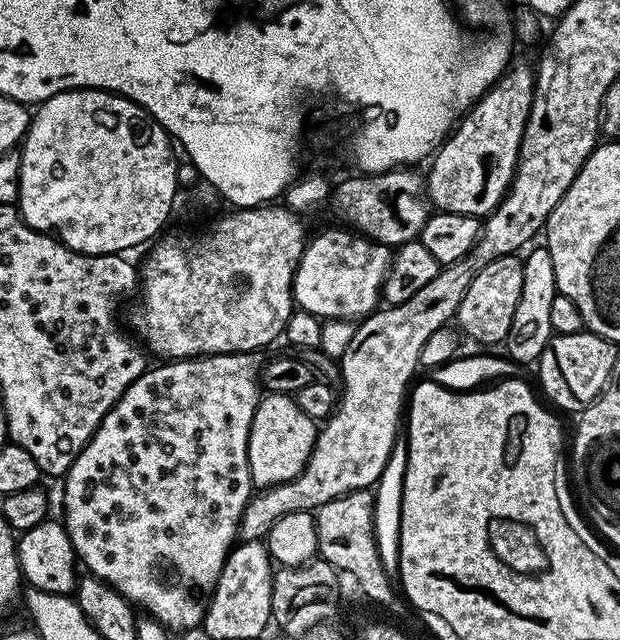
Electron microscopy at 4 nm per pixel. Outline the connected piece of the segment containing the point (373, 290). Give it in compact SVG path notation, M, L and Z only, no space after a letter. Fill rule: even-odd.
M351 229L323 231L303 249L295 270L293 299L302 310L319 316L320 320L362 320L381 303L383 278L391 268L392 248L372 241Z

